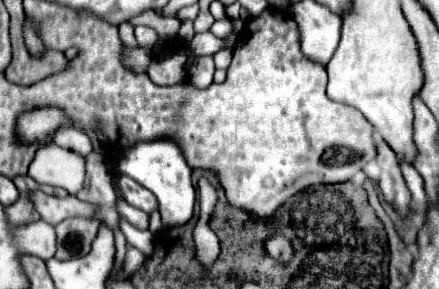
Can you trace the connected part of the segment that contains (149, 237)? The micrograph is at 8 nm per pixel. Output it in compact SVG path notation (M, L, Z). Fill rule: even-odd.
M120 216L119 228L126 241L131 246L139 249L146 256L150 256L154 250L153 235L149 230L139 230Z

